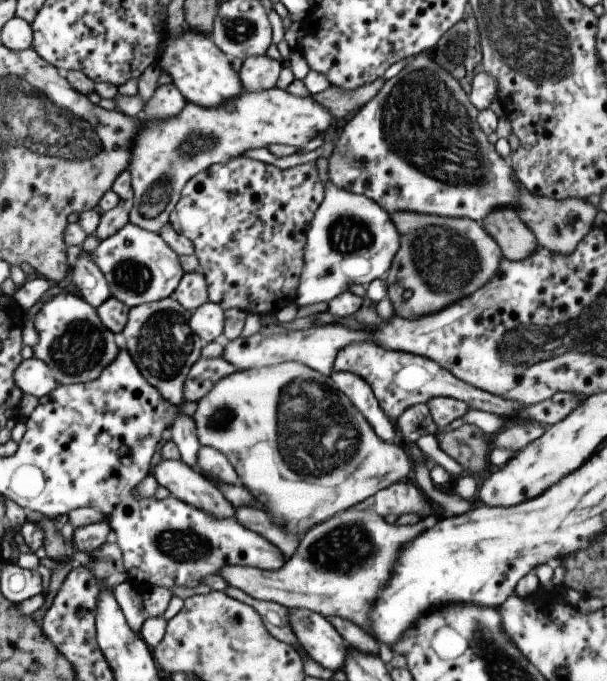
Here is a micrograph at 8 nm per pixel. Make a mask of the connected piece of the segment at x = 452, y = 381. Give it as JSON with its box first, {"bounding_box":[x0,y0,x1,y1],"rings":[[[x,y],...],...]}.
{"bounding_box":[333,341,527,421],"rings":[[[373,341],[350,343],[341,348],[335,356],[333,371],[348,371],[359,376],[370,387],[381,411],[392,421],[397,419],[403,410],[418,403],[426,404],[434,397],[450,397],[463,402],[471,409],[496,414],[504,420],[509,420],[514,411],[527,406],[463,383],[430,359],[402,351],[383,350]]]}

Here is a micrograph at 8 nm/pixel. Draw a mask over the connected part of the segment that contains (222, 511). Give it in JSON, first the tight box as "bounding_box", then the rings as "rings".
{"bounding_box":[151,460,234,517],"rings":[[[160,460],[154,465],[151,475],[161,487],[165,487],[170,496],[177,500],[185,502],[191,507],[196,507],[198,510],[203,510],[207,514],[215,515],[216,517],[234,517],[234,509],[225,501],[222,493],[209,482],[203,475],[186,466],[180,460]]]}

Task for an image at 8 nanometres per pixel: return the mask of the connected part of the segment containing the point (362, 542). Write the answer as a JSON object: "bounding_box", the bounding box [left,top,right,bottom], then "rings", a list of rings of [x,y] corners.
{"bounding_box":[219,507,437,637],"rings":[[[350,507],[310,527],[300,538],[299,550],[286,558],[278,570],[226,565],[219,575],[229,587],[239,589],[253,599],[271,601],[287,609],[304,609],[325,618],[338,617],[373,637],[366,614],[391,573],[396,551],[401,544],[433,526],[437,519],[427,514],[412,526],[389,525],[374,513]]]}

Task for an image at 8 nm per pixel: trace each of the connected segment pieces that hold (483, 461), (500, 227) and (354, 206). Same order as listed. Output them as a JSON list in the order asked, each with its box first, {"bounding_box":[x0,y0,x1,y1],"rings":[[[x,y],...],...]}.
[{"bounding_box":[435,423,491,474],"rings":[[[464,423],[459,428],[441,432],[435,436],[437,446],[448,457],[462,466],[466,474],[475,474],[487,467],[487,456],[491,450],[489,437],[479,428]]]},{"bounding_box":[480,209,538,260],"rings":[[[498,209],[480,224],[497,244],[506,260],[524,260],[538,248],[533,234],[512,209]]]},{"bounding_box":[294,180,398,308],"rings":[[[329,180],[303,246],[303,267],[294,304],[297,308],[331,301],[352,284],[367,286],[389,269],[398,250],[398,235],[387,212],[365,196],[342,190]]]}]

